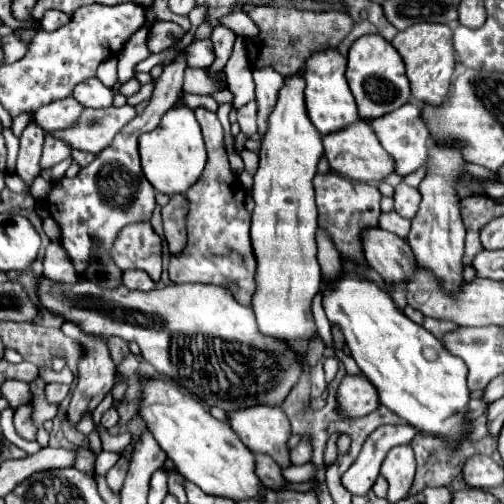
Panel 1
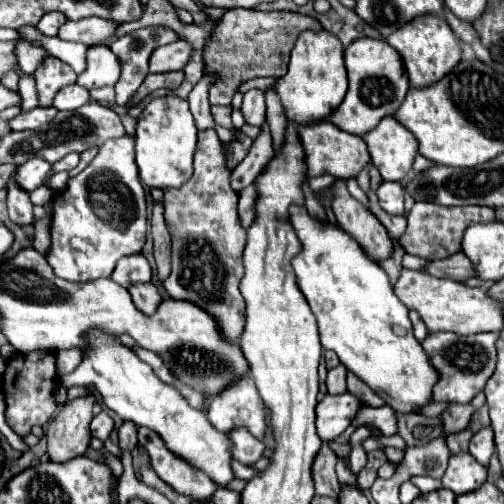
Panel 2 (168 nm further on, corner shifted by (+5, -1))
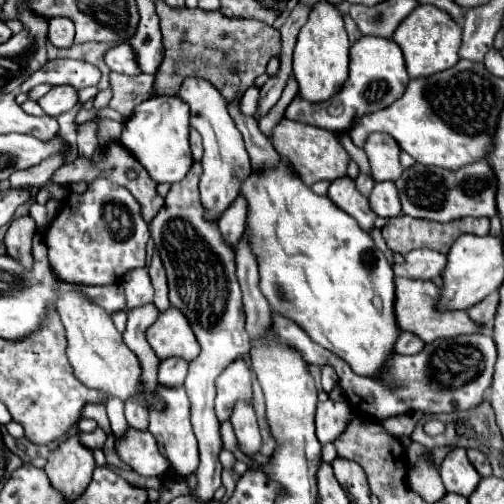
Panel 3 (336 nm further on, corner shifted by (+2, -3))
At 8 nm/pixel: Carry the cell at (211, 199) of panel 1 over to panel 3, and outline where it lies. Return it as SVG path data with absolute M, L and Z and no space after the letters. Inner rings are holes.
M195 163L191 171L185 175L183 181L173 183L171 191L165 197L165 205L155 215L155 219L149 223L151 237L155 241L155 247L161 255L163 267L167 271L167 285L169 285L169 301L173 307L183 311L187 315L191 329L195 331L195 339L201 347L201 353L189 363L189 373L185 379L185 389L191 401L191 423L193 431L199 441L199 457L201 463L197 467L197 487L191 489L191 497L199 503L209 503L213 499L213 493L217 487L221 487L221 463L219 463L219 451L221 451L221 435L219 435L219 419L215 417L213 399L215 399L215 377L233 361L245 355L251 349L249 335L245 331L245 313L241 303L241 289L235 277L235 253L229 249L219 233L217 223L209 223L203 219L203 207L199 203L199 177L201 177L201 163Z

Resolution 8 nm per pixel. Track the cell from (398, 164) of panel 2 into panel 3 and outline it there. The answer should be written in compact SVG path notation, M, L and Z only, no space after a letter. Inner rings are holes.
M385 133L369 135L363 151L369 157L371 177L375 181L395 181L403 173L403 167L399 163L401 149L389 135Z

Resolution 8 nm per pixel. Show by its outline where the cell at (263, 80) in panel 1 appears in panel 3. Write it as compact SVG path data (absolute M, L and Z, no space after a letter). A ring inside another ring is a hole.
M237 197L231 211L223 213L223 217L219 219L219 229L223 239L229 243L229 247L235 249L245 231L245 199L243 197Z

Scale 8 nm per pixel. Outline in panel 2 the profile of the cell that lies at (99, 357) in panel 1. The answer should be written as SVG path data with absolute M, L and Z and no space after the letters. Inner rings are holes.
M90 393L84 397L76 397L58 411L46 431L48 455L52 461L62 463L86 453L90 443L90 421L94 403L96 399Z

